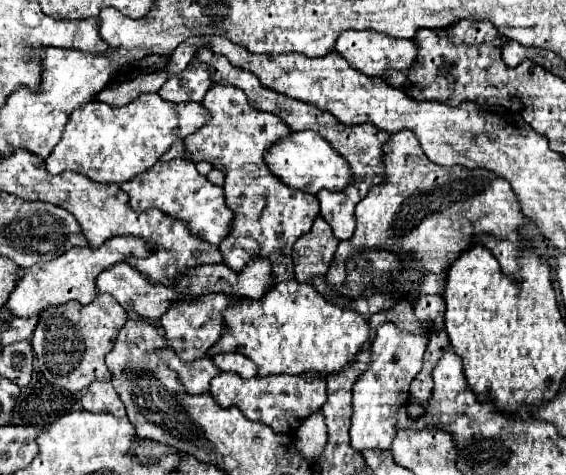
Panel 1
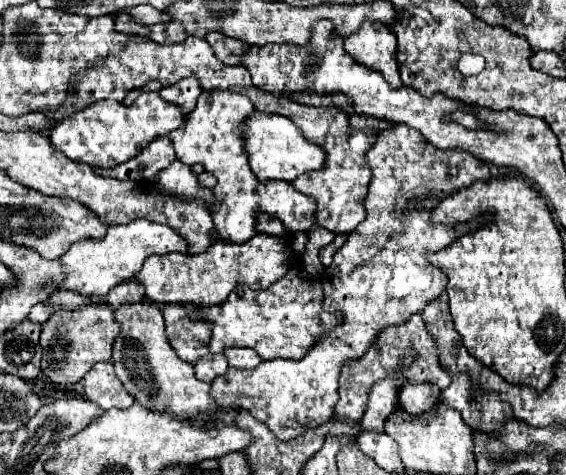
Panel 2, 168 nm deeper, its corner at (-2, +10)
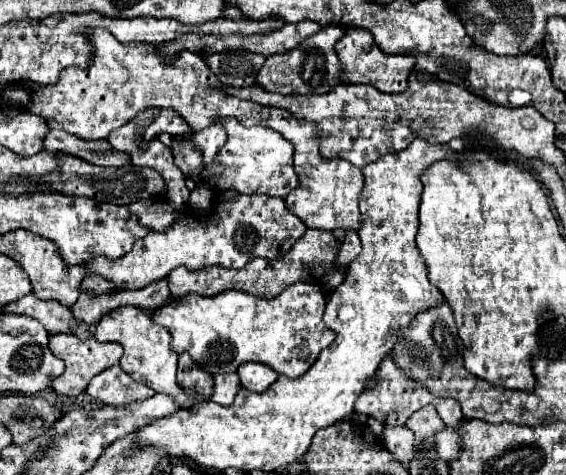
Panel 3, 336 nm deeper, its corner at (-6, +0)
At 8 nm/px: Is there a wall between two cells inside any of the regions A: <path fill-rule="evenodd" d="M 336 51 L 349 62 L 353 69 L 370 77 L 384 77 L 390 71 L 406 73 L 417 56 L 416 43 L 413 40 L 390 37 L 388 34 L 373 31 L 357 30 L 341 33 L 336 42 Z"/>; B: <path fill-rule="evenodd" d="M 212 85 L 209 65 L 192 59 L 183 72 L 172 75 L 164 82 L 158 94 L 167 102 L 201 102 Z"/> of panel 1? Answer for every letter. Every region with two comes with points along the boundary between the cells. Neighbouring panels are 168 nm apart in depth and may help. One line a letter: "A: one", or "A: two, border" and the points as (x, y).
A: one
B: one

